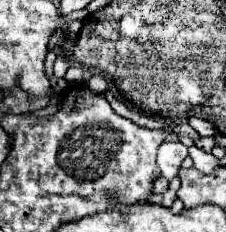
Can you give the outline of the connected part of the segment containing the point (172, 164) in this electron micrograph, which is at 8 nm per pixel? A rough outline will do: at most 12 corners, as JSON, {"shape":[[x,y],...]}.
{"shape":[[163,142],[157,164],[167,180],[173,180],[187,158],[181,142]]}

